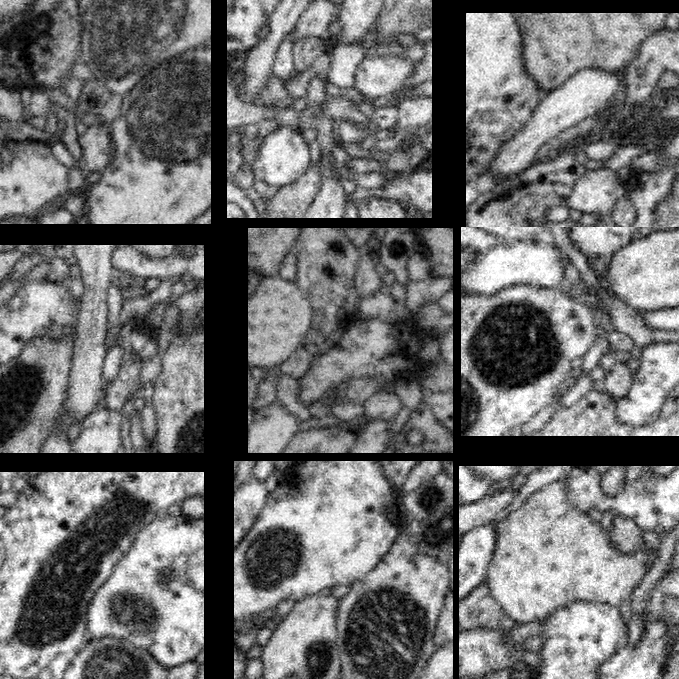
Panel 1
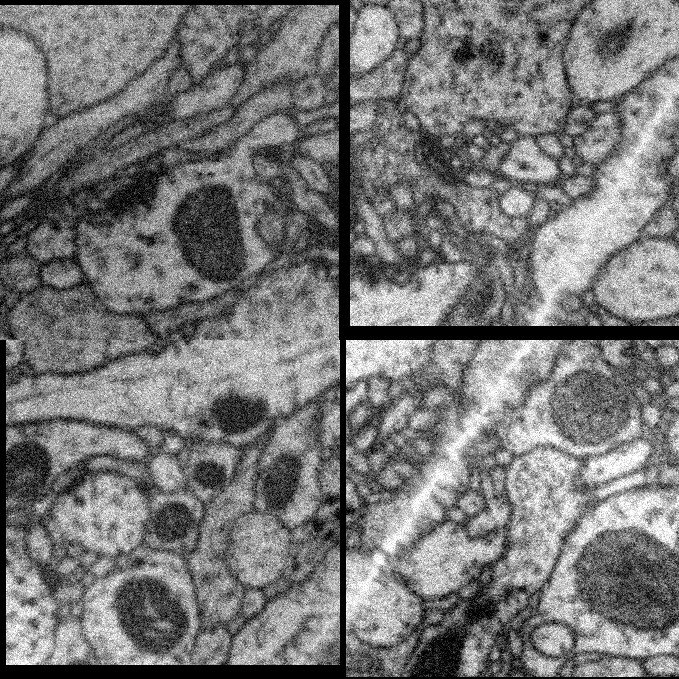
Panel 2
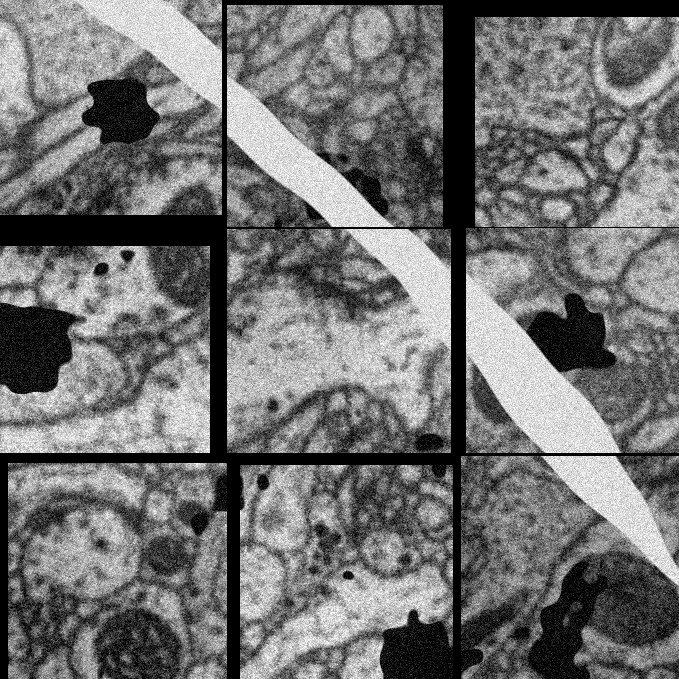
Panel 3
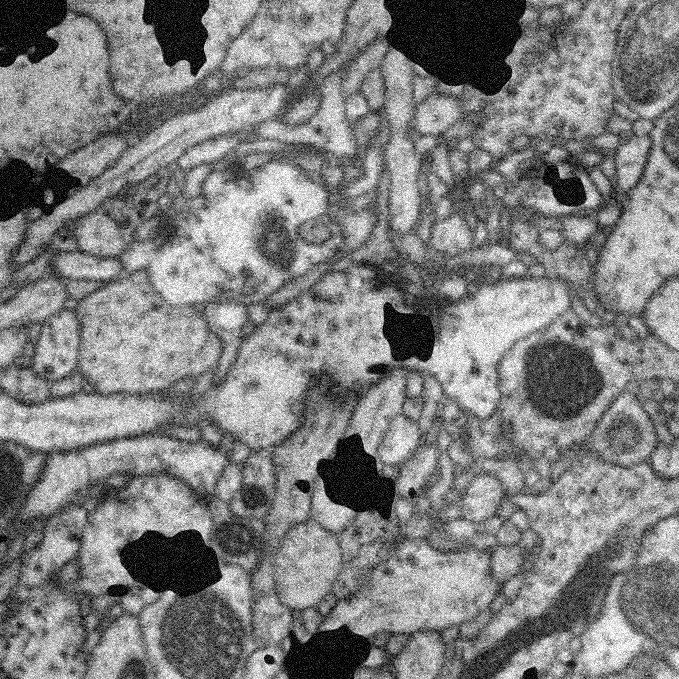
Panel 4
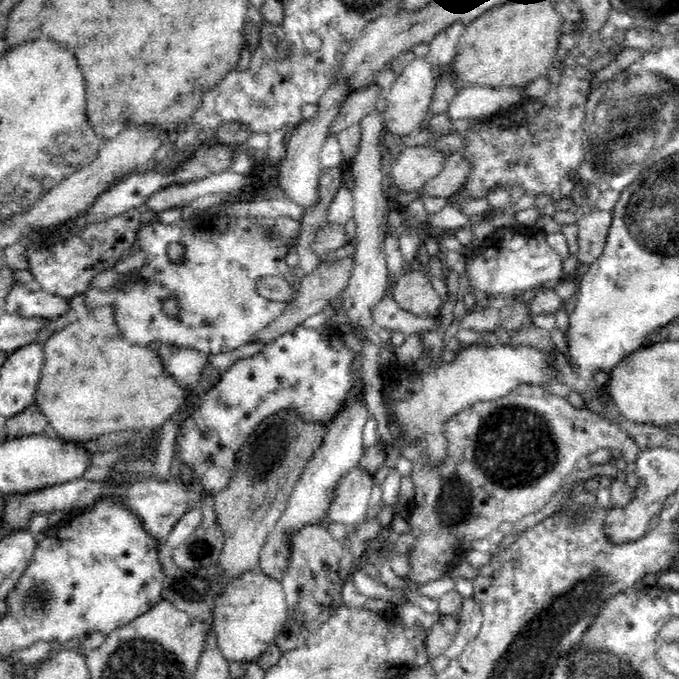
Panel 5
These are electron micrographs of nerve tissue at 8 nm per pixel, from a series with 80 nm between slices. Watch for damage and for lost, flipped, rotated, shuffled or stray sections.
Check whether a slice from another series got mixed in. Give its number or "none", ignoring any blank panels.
none

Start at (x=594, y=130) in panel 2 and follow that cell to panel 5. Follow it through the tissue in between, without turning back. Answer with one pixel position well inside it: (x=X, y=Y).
(x=594, y=228)

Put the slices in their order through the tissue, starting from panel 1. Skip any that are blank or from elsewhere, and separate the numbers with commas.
1, 5, 4, 3, 2

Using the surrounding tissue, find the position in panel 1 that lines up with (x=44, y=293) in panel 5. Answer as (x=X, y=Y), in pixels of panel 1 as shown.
(x=485, y=480)

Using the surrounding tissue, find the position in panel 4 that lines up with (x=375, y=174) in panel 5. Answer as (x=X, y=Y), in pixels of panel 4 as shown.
(x=404, y=114)

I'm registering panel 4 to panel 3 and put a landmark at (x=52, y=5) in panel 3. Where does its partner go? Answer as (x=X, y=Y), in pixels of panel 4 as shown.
(x=131, y=10)

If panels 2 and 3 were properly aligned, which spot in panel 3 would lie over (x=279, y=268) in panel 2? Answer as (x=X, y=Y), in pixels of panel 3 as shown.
(x=262, y=278)

